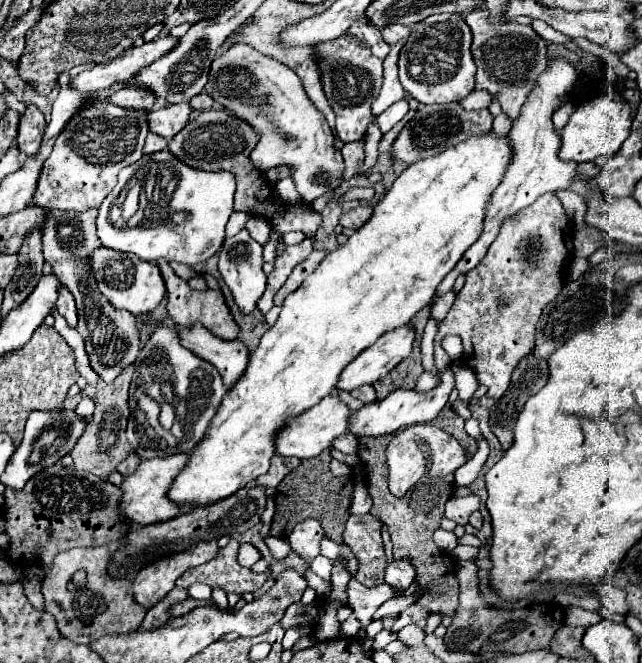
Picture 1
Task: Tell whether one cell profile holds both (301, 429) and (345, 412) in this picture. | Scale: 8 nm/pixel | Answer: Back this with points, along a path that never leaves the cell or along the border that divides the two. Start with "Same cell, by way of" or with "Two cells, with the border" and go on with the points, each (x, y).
Same cell, by way of (323, 422)

